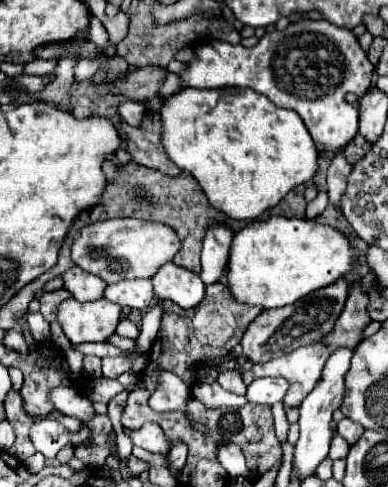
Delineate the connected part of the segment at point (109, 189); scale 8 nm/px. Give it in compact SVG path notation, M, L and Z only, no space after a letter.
M113 160L105 162L103 172L107 178L107 186L105 186L97 206L93 206L89 210L91 222L107 220L107 218L139 218L139 220L147 220L147 222L165 222L181 238L181 250L175 254L173 262L195 274L201 272L201 262L199 262L201 240L203 240L203 234L209 224L225 222L227 226L233 228L233 232L239 232L241 228L245 228L245 222L237 222L237 220L233 222L227 214L221 214L221 210L215 210L209 204L205 192L197 184L197 180L187 172L181 172L177 178L169 178L169 182L167 182L167 176L153 168L145 168L135 162L115 164Z

